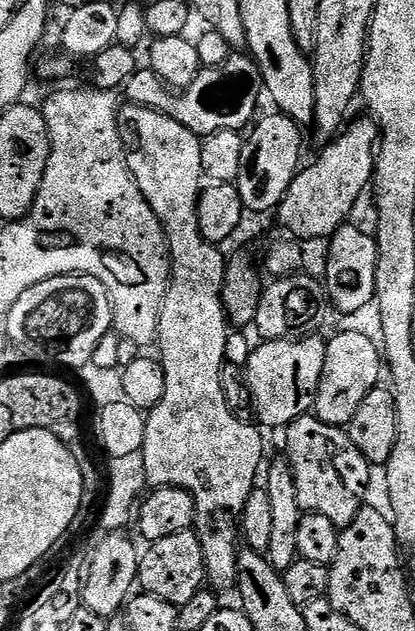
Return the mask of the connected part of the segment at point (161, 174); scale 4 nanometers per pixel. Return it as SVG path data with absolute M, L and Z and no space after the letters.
M131 104L125 105L122 110L122 133L124 150L128 153L128 167L138 188L144 193L146 204L150 204L154 216L164 227L168 253L172 259L172 281L164 297L158 335L158 361L166 372L166 396L162 396L162 400L147 415L148 427L143 449L147 485L152 488L175 486L178 490L190 492L196 501L194 529L206 556L207 577L211 589L221 592L237 585L238 556L242 549L241 517L252 491L257 489L256 477L259 474L261 477L265 465L264 438L254 427L236 418L235 412L228 407L230 398L226 393L226 380L224 384L230 333L228 313L224 311L226 257L220 251L223 249L205 236L200 223L200 182L205 181L202 139L169 114Z

